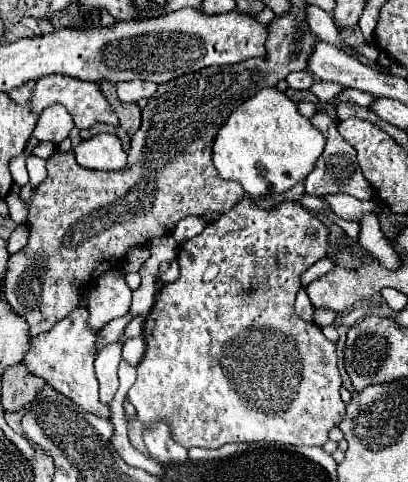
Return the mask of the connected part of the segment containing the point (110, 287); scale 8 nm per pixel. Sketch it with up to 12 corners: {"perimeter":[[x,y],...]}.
{"perimeter":[[122,270],[98,276],[88,298],[88,326],[104,328],[130,312]]}

